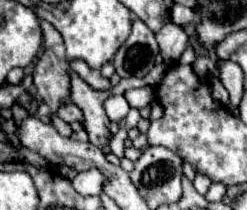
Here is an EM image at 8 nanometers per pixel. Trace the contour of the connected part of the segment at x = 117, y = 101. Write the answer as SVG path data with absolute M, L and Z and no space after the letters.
M115 95L112 98L108 98L108 102L104 104L104 108L106 108L106 114L108 114L108 118L112 122L120 122L128 114L128 110L130 110L130 106L128 106L124 95Z

